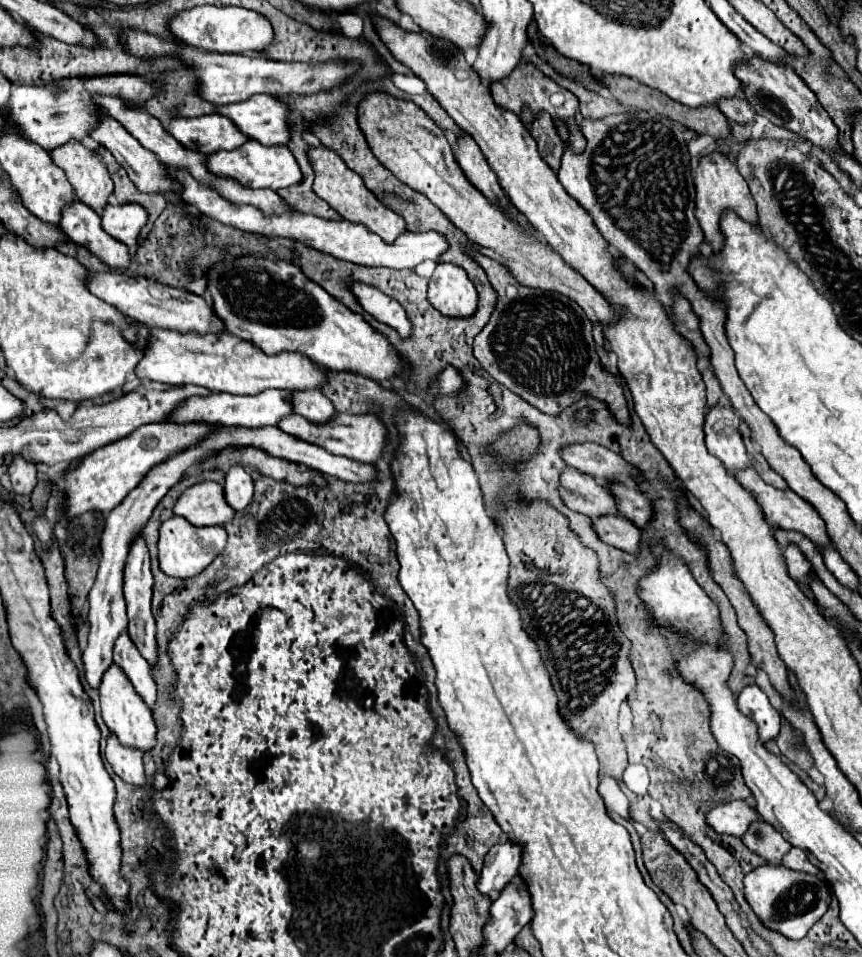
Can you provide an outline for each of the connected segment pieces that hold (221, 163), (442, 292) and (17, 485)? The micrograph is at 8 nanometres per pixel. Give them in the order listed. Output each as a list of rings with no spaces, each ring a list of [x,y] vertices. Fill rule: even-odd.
[[[247,141],[233,151],[217,151],[205,159],[207,169],[215,177],[229,177],[249,189],[283,189],[301,181],[301,171],[297,169],[297,161],[287,151],[287,147],[265,147],[257,141]]]
[[[439,263],[429,279],[429,303],[445,317],[473,317],[477,311],[477,291],[461,267]]]
[[[15,455],[9,465],[9,477],[13,483],[13,493],[29,495],[37,485],[37,467],[23,455]]]

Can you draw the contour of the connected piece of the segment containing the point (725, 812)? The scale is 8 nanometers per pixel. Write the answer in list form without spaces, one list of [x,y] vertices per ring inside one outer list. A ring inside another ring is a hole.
[[[731,801],[727,805],[713,807],[705,815],[705,819],[707,819],[707,825],[713,827],[715,833],[743,837],[749,823],[759,821],[761,817],[755,813],[753,807],[747,805],[747,801]]]

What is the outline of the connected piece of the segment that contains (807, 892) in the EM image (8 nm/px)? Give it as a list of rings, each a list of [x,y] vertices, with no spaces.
[[[763,865],[753,869],[745,875],[745,899],[749,901],[753,913],[757,919],[771,931],[781,933],[787,939],[803,939],[809,929],[815,925],[815,921],[821,919],[821,915],[827,911],[831,901],[831,889],[825,883],[825,879],[789,871],[785,867],[775,865]]]

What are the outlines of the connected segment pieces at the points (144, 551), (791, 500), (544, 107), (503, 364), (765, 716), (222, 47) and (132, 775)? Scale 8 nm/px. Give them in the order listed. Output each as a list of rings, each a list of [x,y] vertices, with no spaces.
[[[137,535],[129,547],[129,555],[125,559],[125,569],[123,569],[123,597],[125,597],[125,605],[127,605],[127,633],[131,637],[131,641],[135,643],[135,647],[139,649],[139,653],[149,661],[151,667],[157,665],[159,653],[157,653],[157,639],[155,639],[155,619],[151,615],[151,587],[153,587],[153,575],[149,569],[149,549],[145,545],[145,539],[141,535]]]
[[[751,467],[739,469],[739,471],[735,471],[733,475],[735,475],[735,479],[741,483],[741,487],[747,489],[747,491],[753,495],[753,499],[757,501],[757,505],[759,505],[759,509],[761,509],[765,521],[767,521],[769,527],[771,527],[771,533],[775,533],[777,529],[801,531],[805,537],[809,537],[809,539],[815,543],[817,549],[821,549],[823,545],[829,545],[829,543],[831,543],[829,537],[825,535],[825,523],[821,523],[821,517],[817,515],[817,511],[813,511],[813,507],[809,507],[809,503],[805,503],[801,497],[793,495],[793,491],[789,491],[789,489],[775,489],[775,487],[767,485],[767,483],[759,477],[759,473],[757,473],[755,469],[751,469]]]
[[[519,61],[517,69],[511,71],[511,75],[507,75],[505,79],[501,81],[495,81],[489,85],[491,89],[491,95],[495,99],[495,103],[503,109],[509,109],[513,113],[521,113],[521,107],[531,107],[533,113],[539,113],[539,111],[549,111],[555,119],[561,119],[567,123],[569,131],[571,131],[571,147],[575,151],[583,151],[585,149],[585,137],[581,135],[579,127],[577,127],[577,113],[579,113],[579,101],[573,93],[569,93],[567,89],[559,87],[555,81],[551,81],[549,77],[545,77],[533,63],[525,63],[525,61]]]
[[[479,251],[469,253],[469,257],[483,267],[497,293],[495,311],[473,343],[473,355],[481,367],[497,383],[505,385],[545,415],[559,415],[581,397],[591,395],[601,399],[621,425],[629,427],[631,417],[623,389],[613,375],[601,369],[591,335],[591,321],[581,307],[561,293],[521,287],[499,261]]]
[[[747,685],[739,695],[739,709],[743,715],[751,717],[759,727],[759,737],[769,741],[779,735],[781,717],[771,707],[767,695],[757,685]]]
[[[199,5],[185,11],[179,11],[169,23],[169,33],[191,45],[205,51],[217,53],[261,53],[273,39],[273,27],[263,17],[243,7],[215,7],[215,5]]]
[[[113,735],[107,739],[105,759],[113,767],[113,771],[129,785],[143,787],[145,785],[145,771],[143,771],[143,755],[139,751],[133,751],[129,747],[121,747]]]

